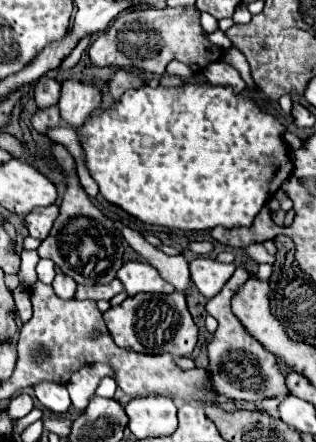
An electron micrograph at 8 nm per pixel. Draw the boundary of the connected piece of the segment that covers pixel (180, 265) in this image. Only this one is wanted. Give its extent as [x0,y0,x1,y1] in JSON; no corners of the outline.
[117,223,191,291]

